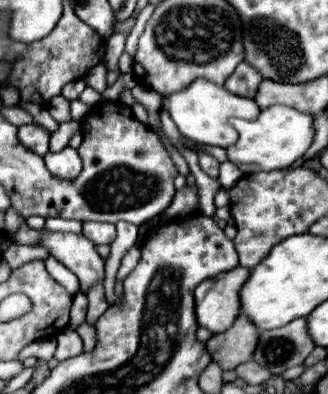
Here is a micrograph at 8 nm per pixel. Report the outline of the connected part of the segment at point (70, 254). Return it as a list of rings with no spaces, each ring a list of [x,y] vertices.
[[[26,222],[20,224],[20,228],[16,230],[16,242],[18,244],[28,244],[28,246],[42,246],[50,252],[50,256],[54,256],[60,264],[64,264],[70,272],[74,272],[80,280],[80,290],[88,292],[98,280],[104,278],[104,260],[100,258],[100,254],[96,252],[94,244],[84,238],[82,234],[70,234],[70,232],[52,232],[52,230],[34,230],[30,228]]]

